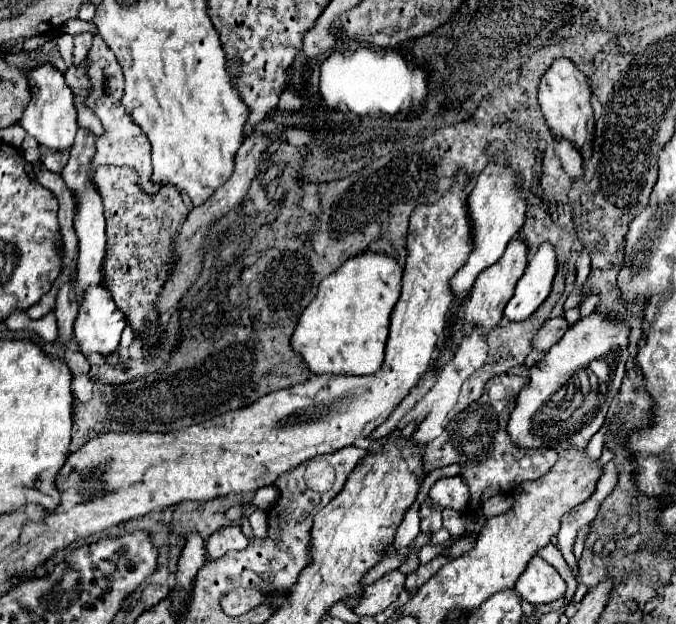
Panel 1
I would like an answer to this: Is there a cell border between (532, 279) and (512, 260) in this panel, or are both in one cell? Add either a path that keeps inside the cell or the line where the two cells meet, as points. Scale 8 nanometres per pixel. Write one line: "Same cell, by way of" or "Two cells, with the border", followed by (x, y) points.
Two cells, with the border (504, 316), (505, 307), (509, 299), (514, 295), (517, 281), (521, 279), (527, 268), (529, 253)

